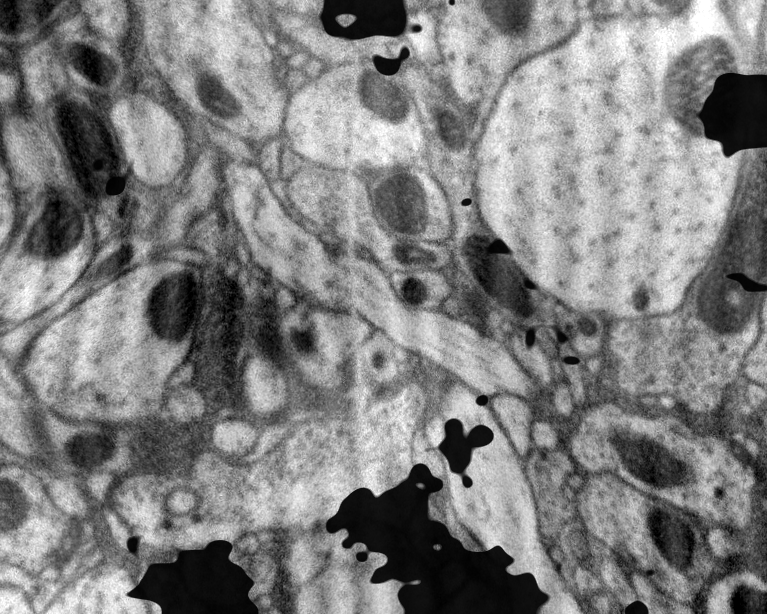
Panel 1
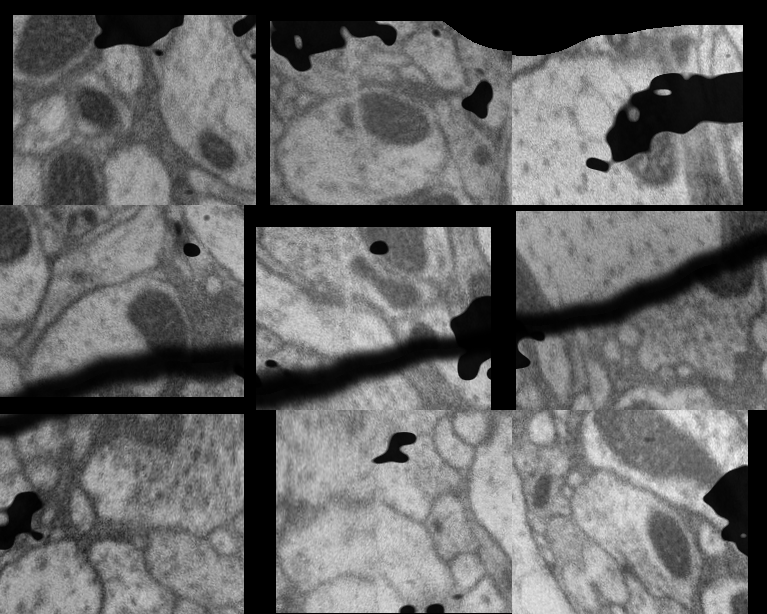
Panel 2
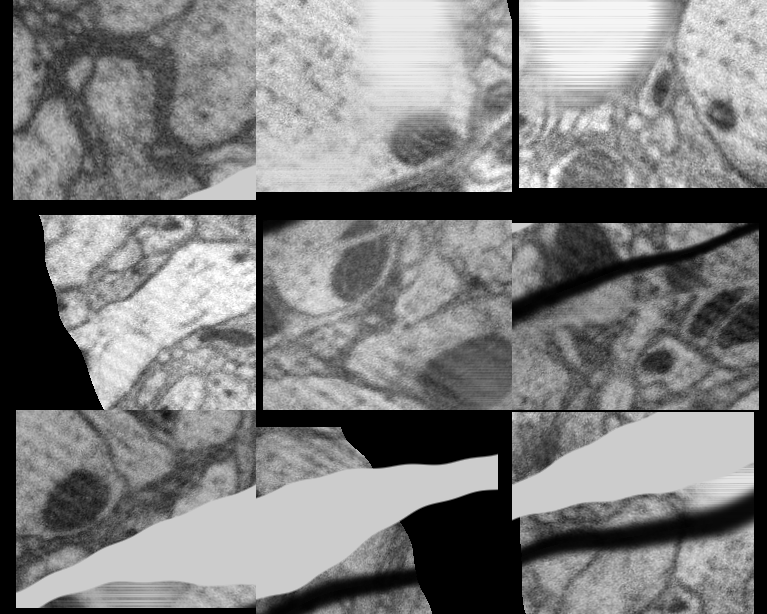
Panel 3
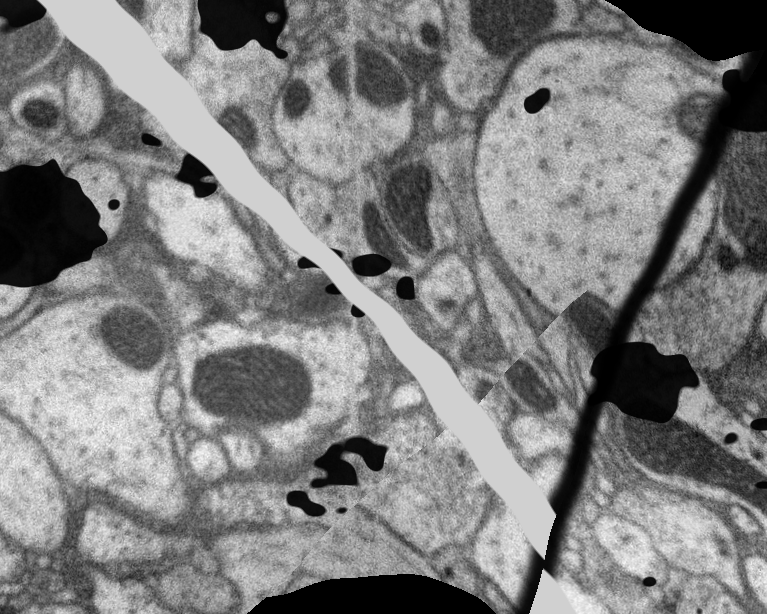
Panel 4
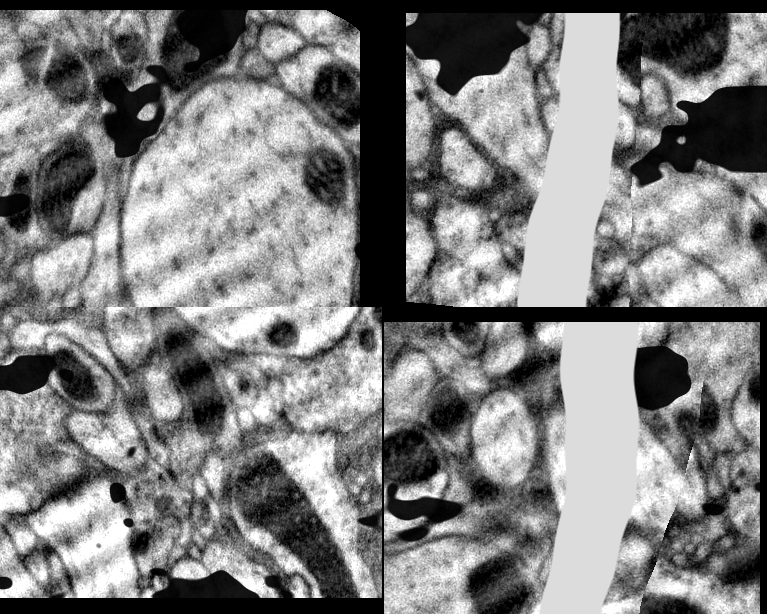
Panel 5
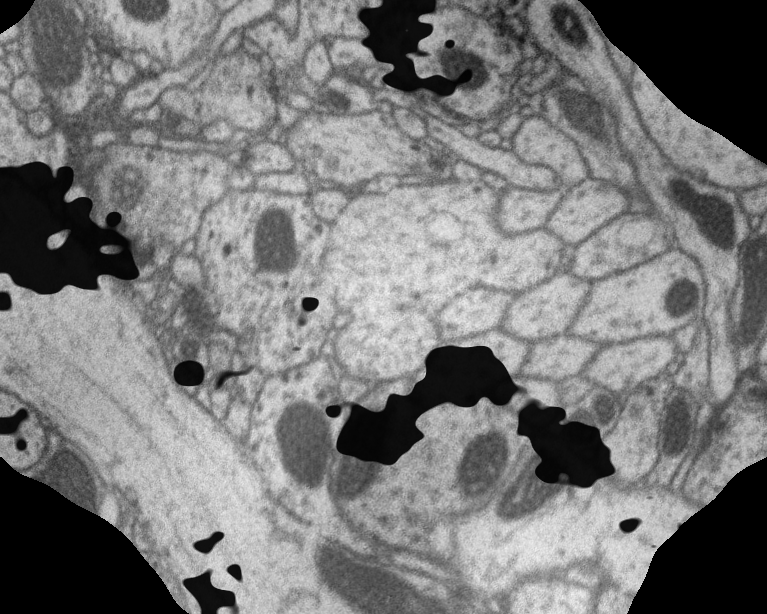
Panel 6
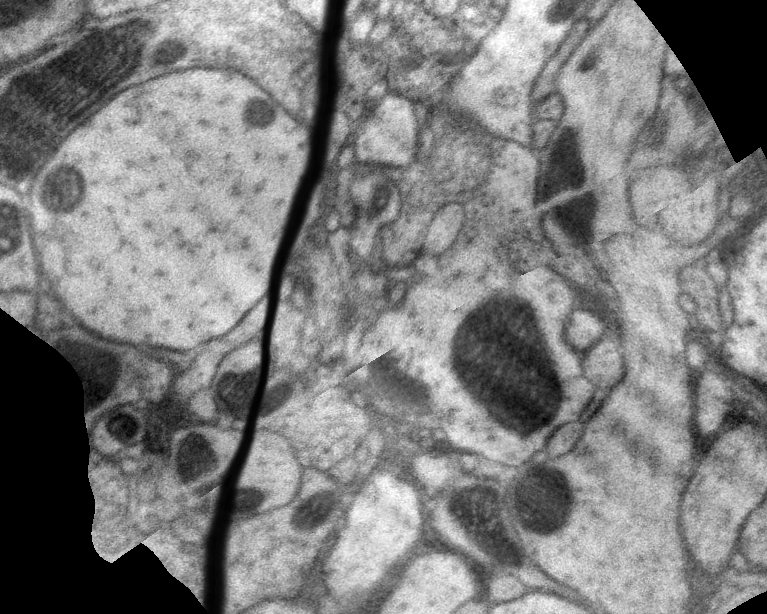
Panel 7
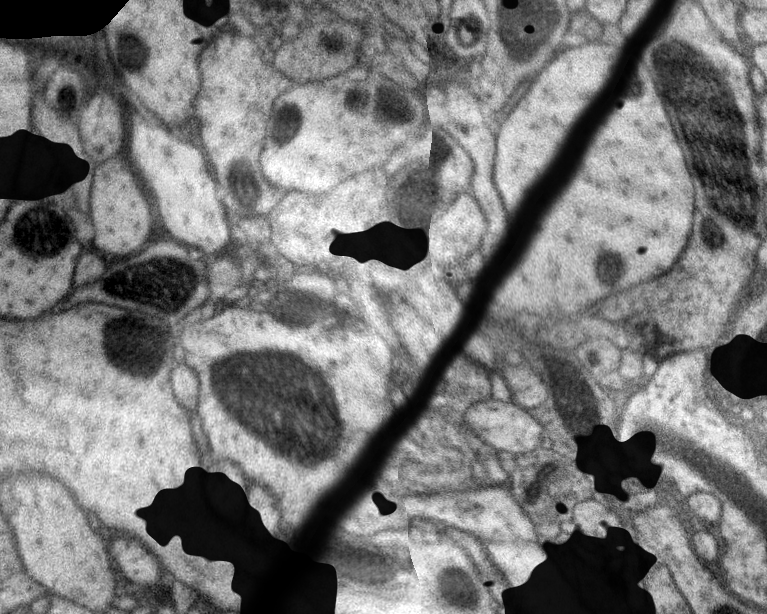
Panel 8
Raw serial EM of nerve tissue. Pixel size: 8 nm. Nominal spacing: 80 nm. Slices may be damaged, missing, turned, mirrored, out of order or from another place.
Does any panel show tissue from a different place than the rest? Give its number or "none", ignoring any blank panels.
6

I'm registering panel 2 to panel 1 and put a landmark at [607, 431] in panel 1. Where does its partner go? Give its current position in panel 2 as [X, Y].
[603, 416]

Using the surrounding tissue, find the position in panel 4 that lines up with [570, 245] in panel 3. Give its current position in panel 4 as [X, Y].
[234, 386]

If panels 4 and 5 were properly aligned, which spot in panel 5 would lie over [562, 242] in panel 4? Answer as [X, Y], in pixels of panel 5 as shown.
[186, 263]

